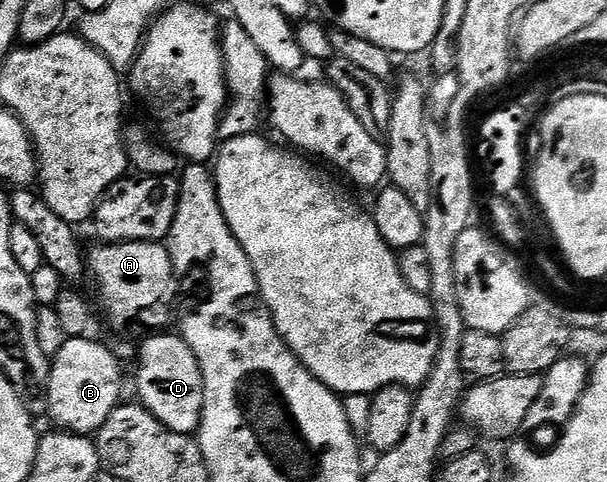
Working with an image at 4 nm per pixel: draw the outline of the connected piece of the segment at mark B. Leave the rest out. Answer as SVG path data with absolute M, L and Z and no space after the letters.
M68 337L65 347L51 361L47 384L47 413L60 430L94 435L109 419L123 393L123 369L120 358L110 348L91 337Z

